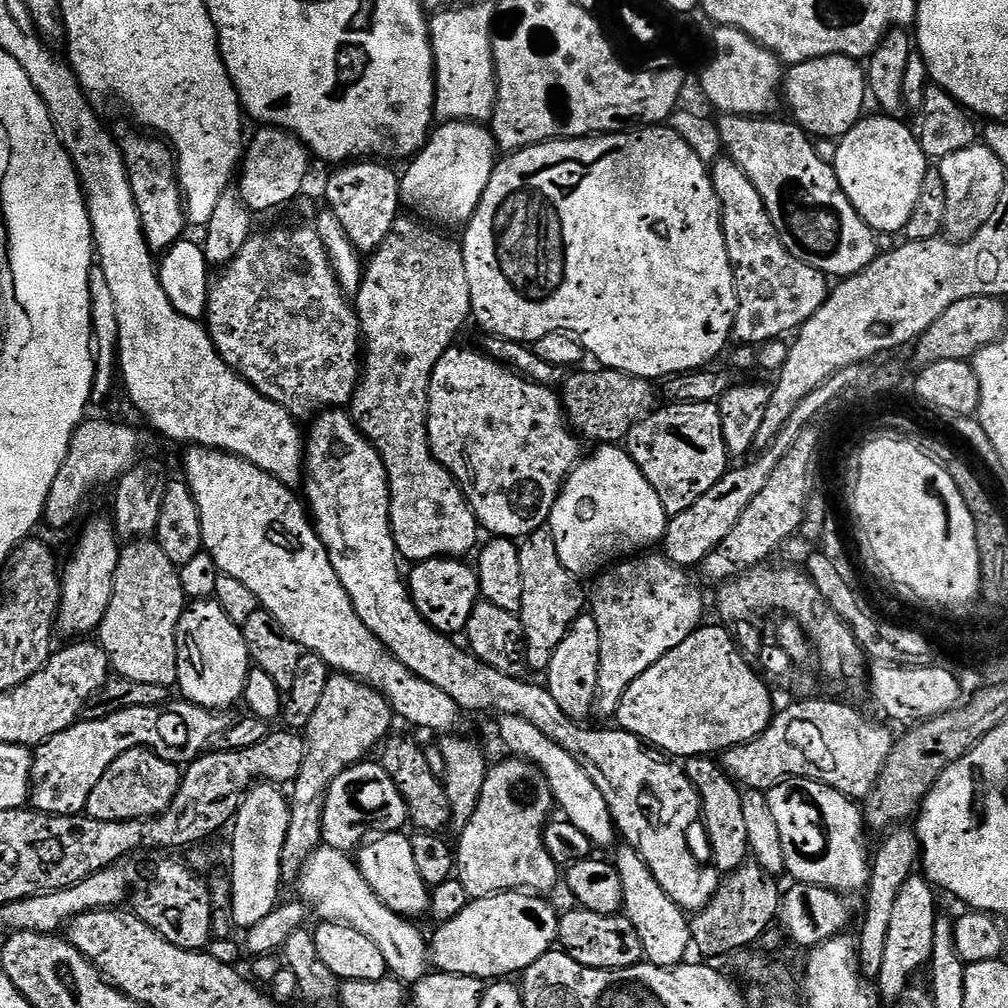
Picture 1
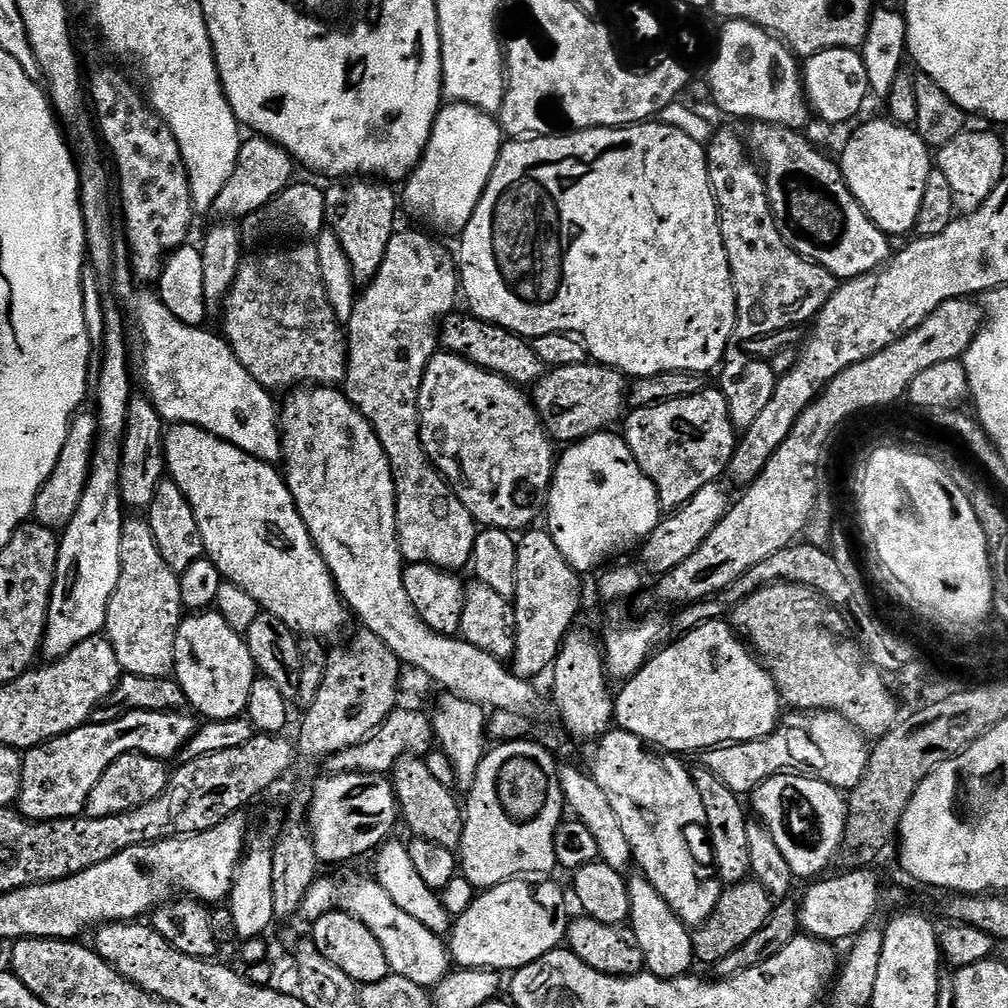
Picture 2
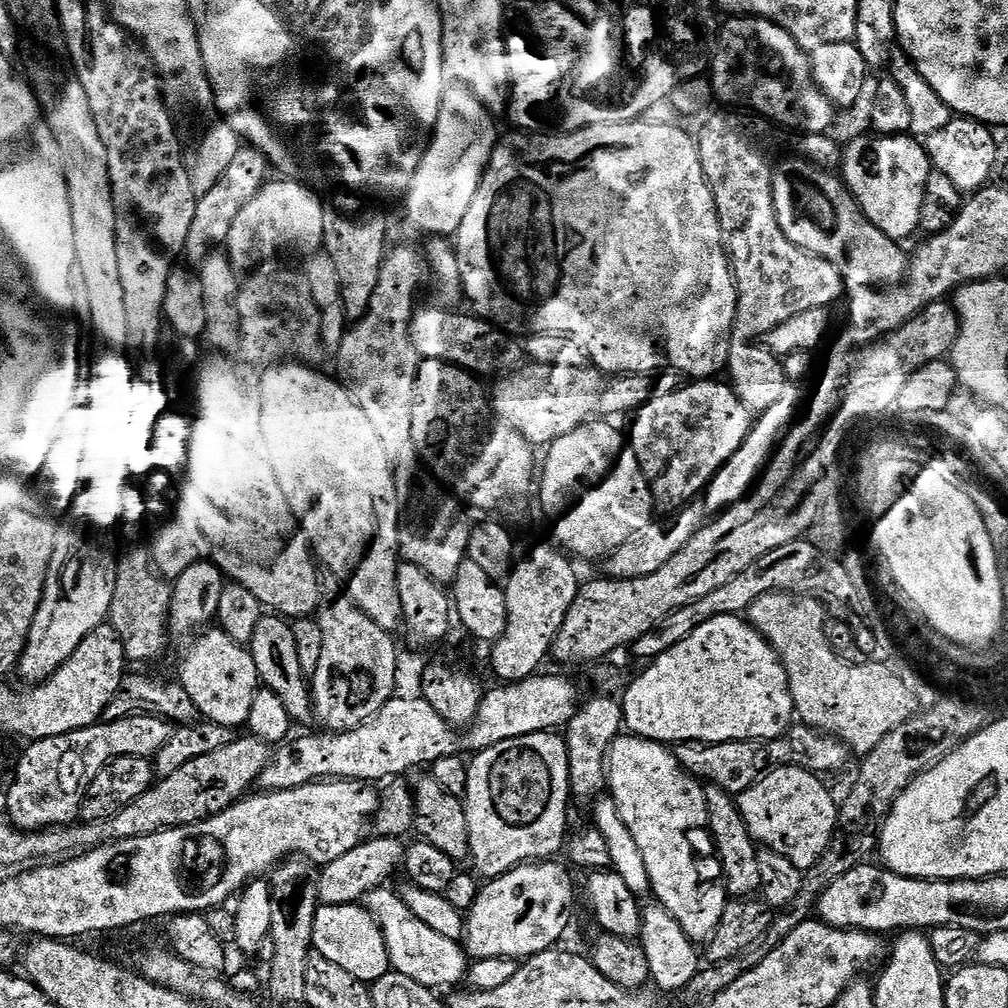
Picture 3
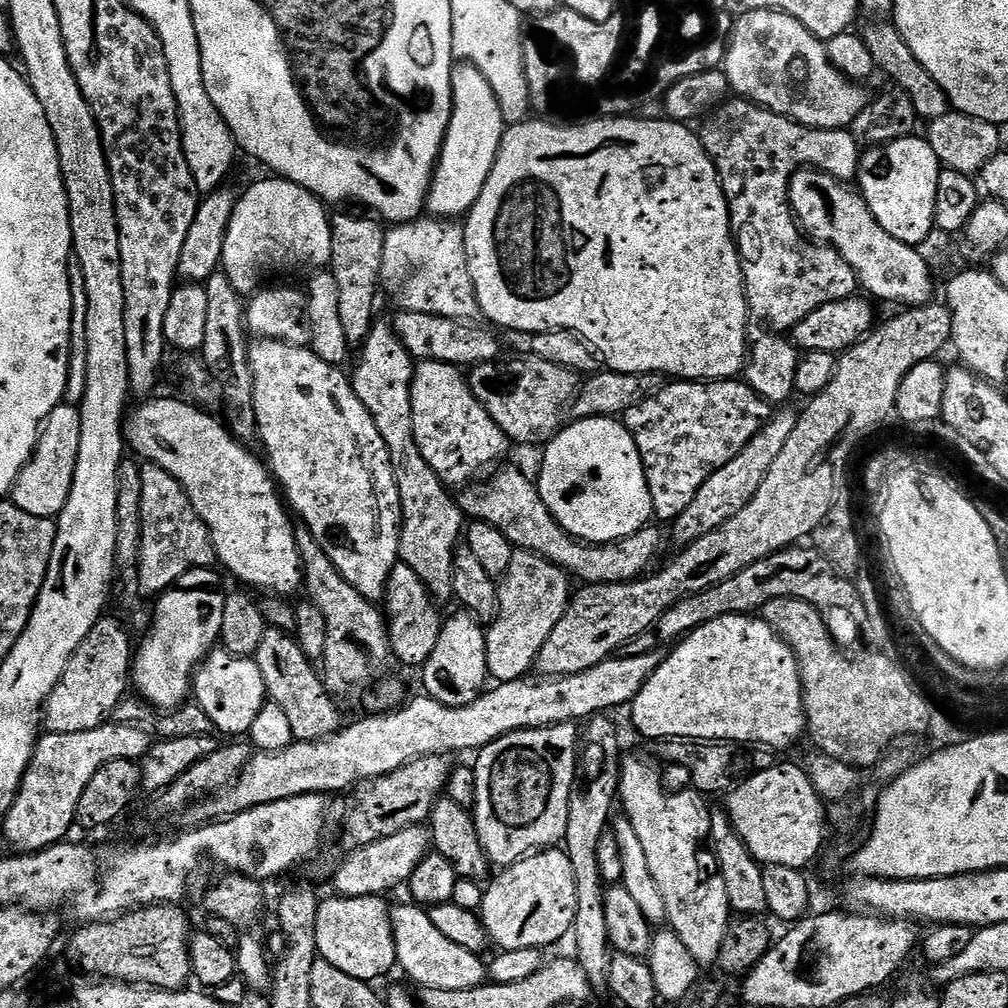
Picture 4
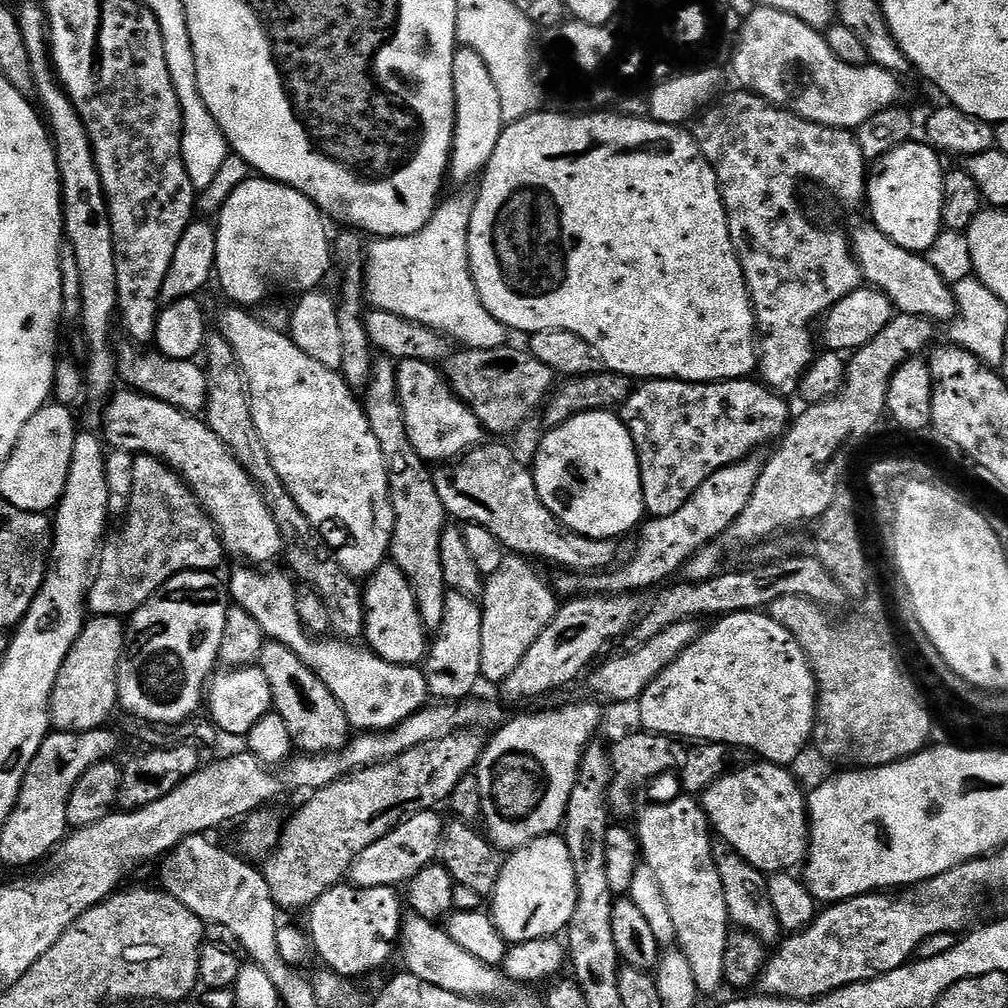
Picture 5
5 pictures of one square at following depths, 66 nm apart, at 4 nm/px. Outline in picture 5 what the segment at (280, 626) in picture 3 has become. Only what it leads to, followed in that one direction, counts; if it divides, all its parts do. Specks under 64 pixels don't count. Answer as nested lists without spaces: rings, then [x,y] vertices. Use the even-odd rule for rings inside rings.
[[[265,643],[258,667],[270,682],[272,707],[286,722],[293,745],[304,754],[339,752],[350,739],[350,725],[338,698],[308,667],[294,650],[281,644]]]

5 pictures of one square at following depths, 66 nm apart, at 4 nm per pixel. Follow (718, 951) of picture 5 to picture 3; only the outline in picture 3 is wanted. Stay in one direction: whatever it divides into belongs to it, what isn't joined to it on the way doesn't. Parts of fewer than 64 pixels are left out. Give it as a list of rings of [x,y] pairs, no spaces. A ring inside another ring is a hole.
[[[631,734],[616,737],[608,751],[607,765],[607,791],[618,806],[618,814],[622,814],[622,822],[634,834],[638,850],[642,850],[655,903],[672,915],[692,941],[706,942],[718,930],[730,897],[723,883],[700,884],[700,868],[688,841],[691,832],[708,827],[705,785],[680,767],[680,759],[669,745]]]

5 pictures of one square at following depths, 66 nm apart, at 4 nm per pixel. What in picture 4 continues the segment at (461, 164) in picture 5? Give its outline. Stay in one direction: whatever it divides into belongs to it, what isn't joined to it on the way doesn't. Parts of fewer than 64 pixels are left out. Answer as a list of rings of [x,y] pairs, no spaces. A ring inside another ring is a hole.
[[[453,63],[452,117],[426,201],[427,211],[433,217],[460,218],[472,211],[482,194],[482,186],[486,186],[486,178],[490,178],[505,127],[498,98],[490,90],[490,82],[482,78],[482,72],[473,64]]]

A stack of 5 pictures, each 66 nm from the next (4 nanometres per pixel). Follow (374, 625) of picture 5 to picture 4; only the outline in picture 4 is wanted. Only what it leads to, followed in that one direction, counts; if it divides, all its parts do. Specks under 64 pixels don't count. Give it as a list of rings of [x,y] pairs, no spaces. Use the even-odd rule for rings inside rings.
[[[397,562],[390,570],[388,590],[384,593],[382,608],[386,613],[391,655],[395,659],[397,656],[402,663],[419,669],[426,662],[426,658],[430,658],[434,646],[438,643],[442,615],[440,616],[441,609],[426,590],[422,578],[418,578],[418,574],[414,574],[414,570],[410,570],[410,566],[403,562]]]

